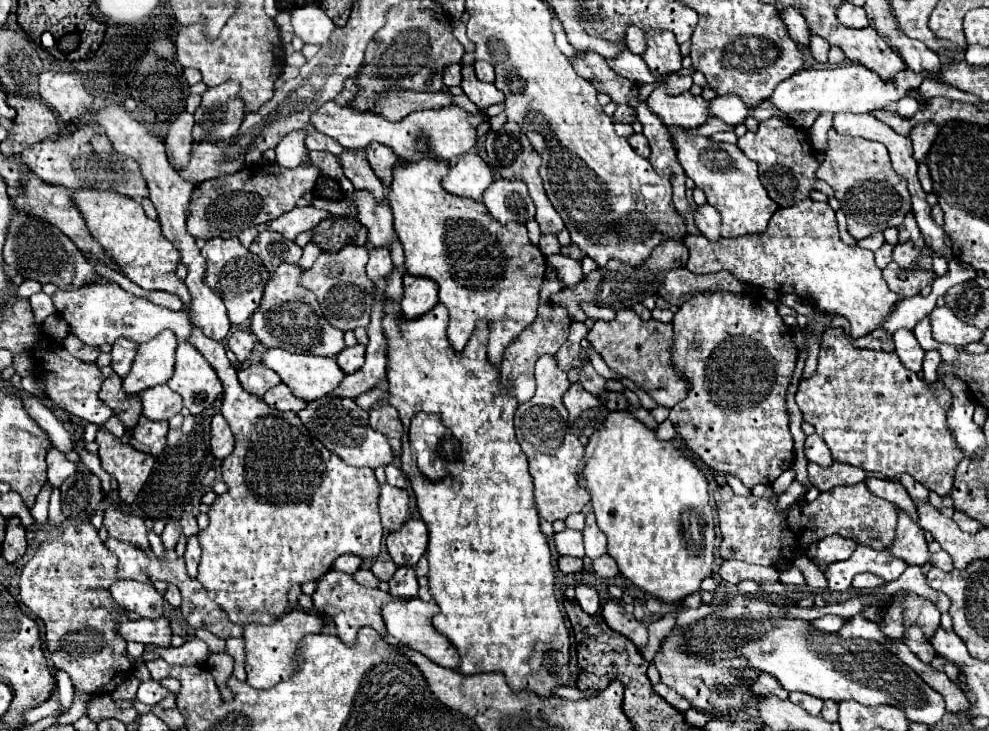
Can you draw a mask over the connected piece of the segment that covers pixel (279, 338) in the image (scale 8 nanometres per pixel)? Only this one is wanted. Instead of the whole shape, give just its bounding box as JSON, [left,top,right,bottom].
[250,264,344,358]

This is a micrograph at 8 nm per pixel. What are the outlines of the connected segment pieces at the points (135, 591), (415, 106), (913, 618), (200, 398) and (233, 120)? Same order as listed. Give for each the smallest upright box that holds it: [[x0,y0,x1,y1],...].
[[110,580,164,618],[376,90,452,122],[884,592,940,640],[168,342,222,414],[194,82,244,142]]

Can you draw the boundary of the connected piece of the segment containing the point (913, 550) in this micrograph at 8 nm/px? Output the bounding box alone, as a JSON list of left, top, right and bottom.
[886,508,930,566]

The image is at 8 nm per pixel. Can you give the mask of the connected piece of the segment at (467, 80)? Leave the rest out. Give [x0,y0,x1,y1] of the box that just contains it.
[462,66,504,110]

